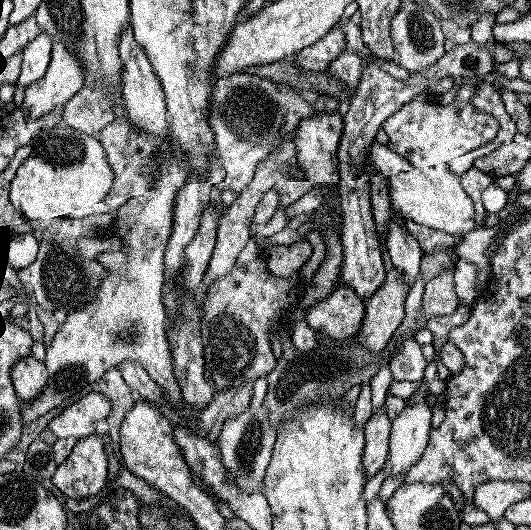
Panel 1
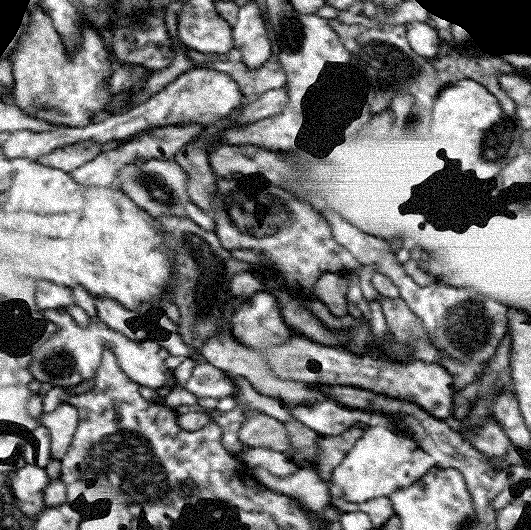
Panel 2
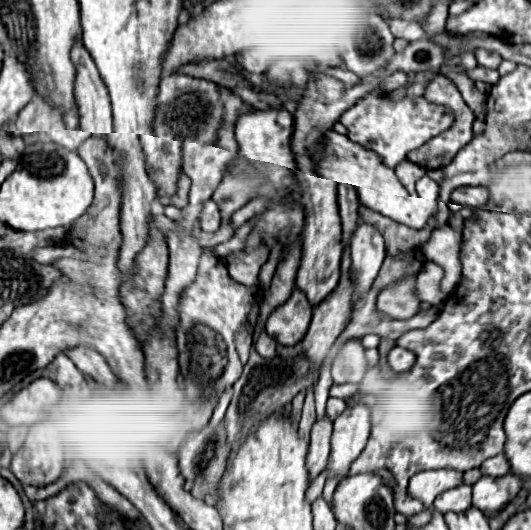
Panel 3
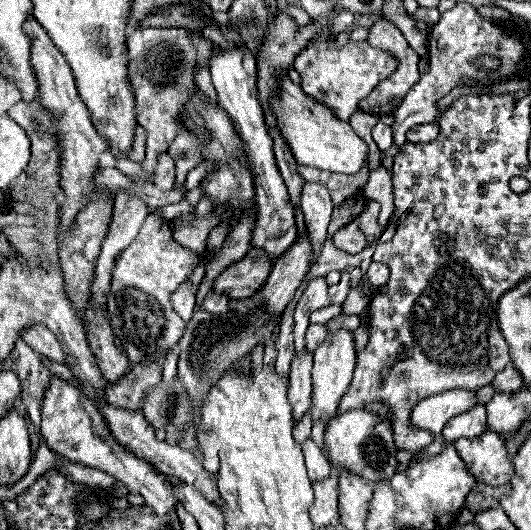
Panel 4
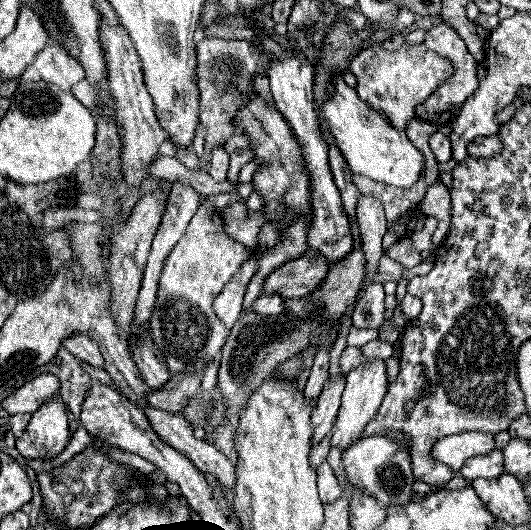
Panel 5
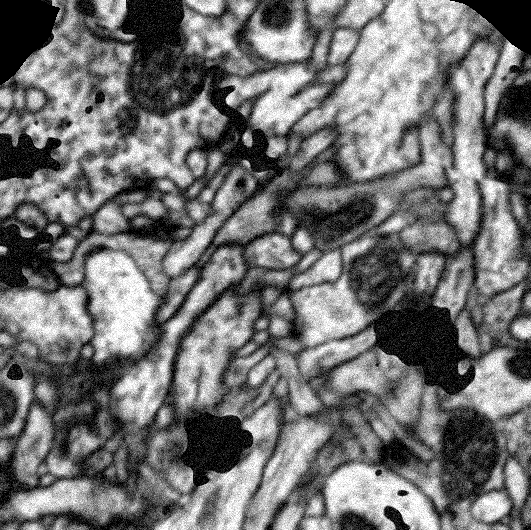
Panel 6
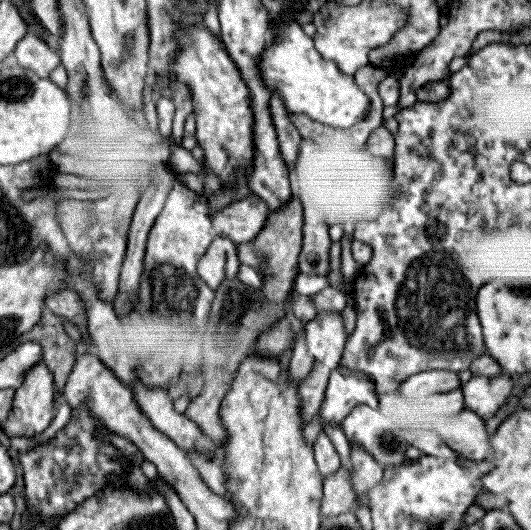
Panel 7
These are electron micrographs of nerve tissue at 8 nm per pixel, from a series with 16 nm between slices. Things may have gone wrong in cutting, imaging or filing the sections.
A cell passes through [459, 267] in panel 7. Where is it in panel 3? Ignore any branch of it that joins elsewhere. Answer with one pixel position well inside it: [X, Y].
[516, 332]

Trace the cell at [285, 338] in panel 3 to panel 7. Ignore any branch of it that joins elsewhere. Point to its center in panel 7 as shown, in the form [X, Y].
[241, 222]

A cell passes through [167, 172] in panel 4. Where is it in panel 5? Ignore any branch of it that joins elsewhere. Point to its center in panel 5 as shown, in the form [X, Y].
[220, 165]

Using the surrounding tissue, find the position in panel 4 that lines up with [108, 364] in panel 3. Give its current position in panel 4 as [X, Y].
[57, 341]

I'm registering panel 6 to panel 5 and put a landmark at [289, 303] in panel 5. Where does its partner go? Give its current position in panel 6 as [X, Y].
[290, 234]

